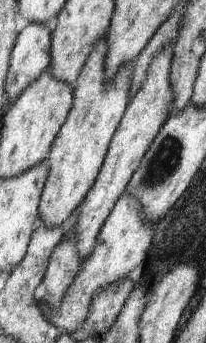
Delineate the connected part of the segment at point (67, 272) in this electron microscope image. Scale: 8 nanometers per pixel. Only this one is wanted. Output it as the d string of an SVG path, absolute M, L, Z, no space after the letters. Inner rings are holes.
M66 237L59 241L52 250L40 283L33 291L37 305L46 303L50 307L58 307L64 290L78 271L80 257L74 249L74 237Z

